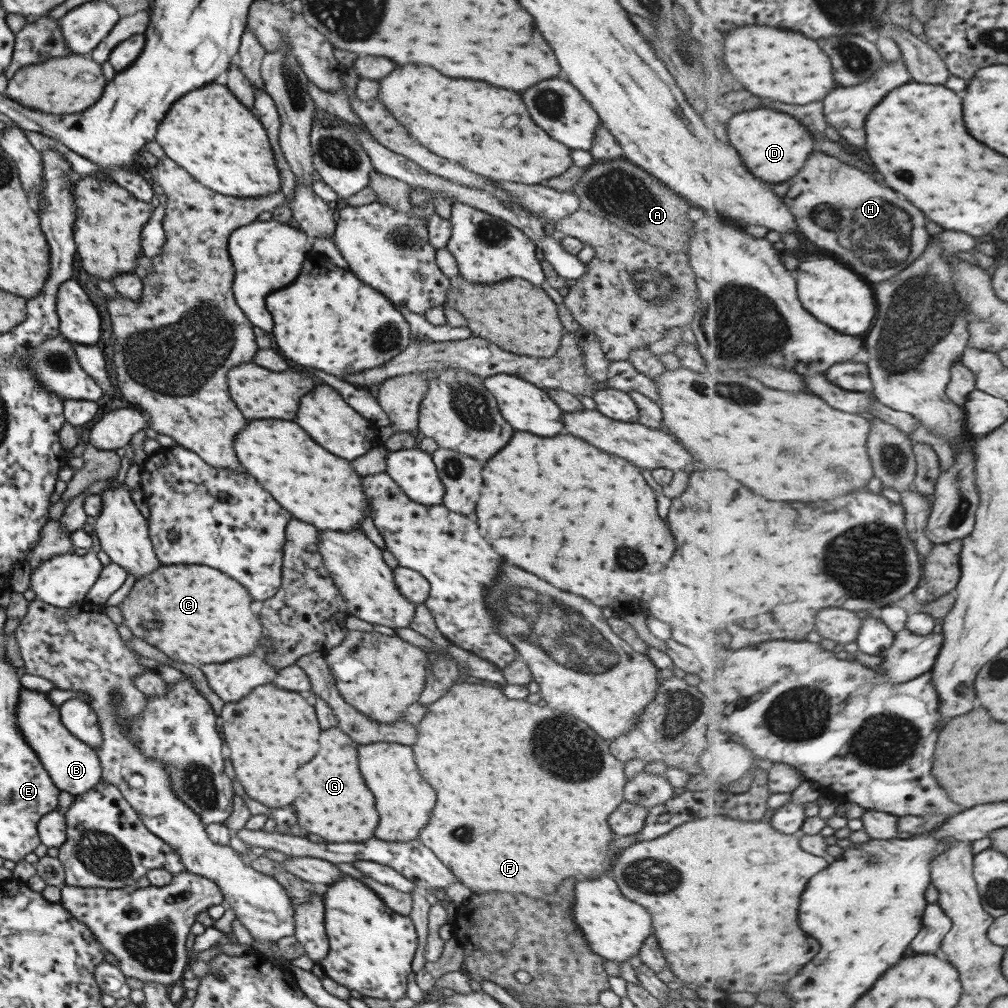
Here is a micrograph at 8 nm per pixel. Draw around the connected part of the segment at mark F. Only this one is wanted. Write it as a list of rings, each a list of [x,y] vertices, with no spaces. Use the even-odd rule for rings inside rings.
[[[454,683],[440,700],[428,706],[428,712],[424,720],[417,724],[418,734],[416,742],[412,745],[416,764],[420,774],[438,794],[436,808],[432,810],[432,816],[427,825],[419,832],[419,839],[452,871],[452,874],[474,894],[494,892],[510,892],[520,890],[530,894],[532,898],[540,898],[548,894],[554,886],[558,886],[562,880],[586,874],[596,876],[596,872],[604,872],[604,864],[608,860],[608,844],[616,838],[613,830],[608,828],[608,814],[612,814],[618,805],[624,801],[624,786],[627,783],[624,774],[625,765],[621,760],[614,758],[608,750],[608,742],[604,742],[596,732],[592,732],[582,720],[576,720],[570,714],[564,712],[552,712],[547,704],[530,704],[526,699],[510,700],[502,688],[484,686],[473,683]]]

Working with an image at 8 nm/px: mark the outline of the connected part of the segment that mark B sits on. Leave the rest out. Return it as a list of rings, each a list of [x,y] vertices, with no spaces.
[[[24,687],[20,689],[16,705],[17,725],[28,746],[38,755],[52,782],[68,794],[82,795],[90,792],[101,778],[101,762],[96,750],[76,738],[62,722],[59,707],[47,699],[48,695]]]

